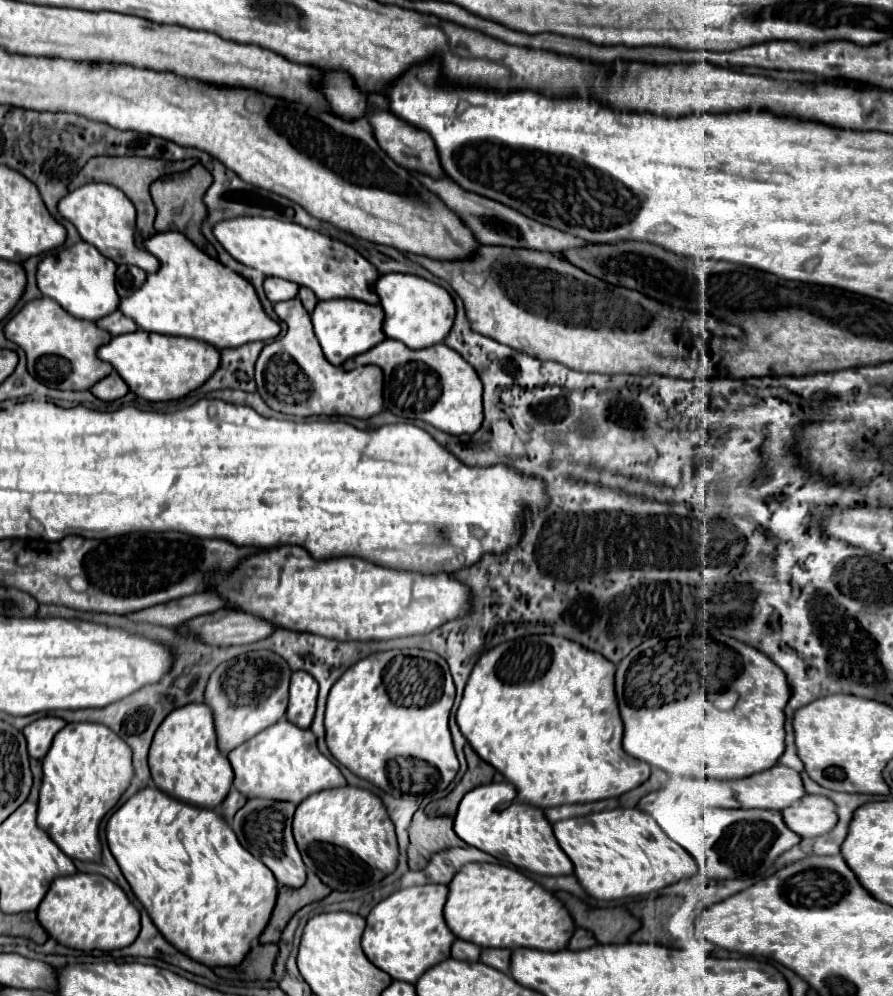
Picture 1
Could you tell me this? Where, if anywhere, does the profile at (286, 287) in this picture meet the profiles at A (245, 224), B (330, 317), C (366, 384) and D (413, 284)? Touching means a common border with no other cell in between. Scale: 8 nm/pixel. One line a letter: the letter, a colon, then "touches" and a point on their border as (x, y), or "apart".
A: touches (284, 279)
B: apart
C: touches (285, 300)
D: apart

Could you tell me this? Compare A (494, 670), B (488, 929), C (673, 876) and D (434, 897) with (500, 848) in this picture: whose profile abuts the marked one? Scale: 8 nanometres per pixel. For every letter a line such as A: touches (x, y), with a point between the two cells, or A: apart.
A: touches (522, 801)
B: touches (514, 866)
C: touches (562, 849)
D: apart

